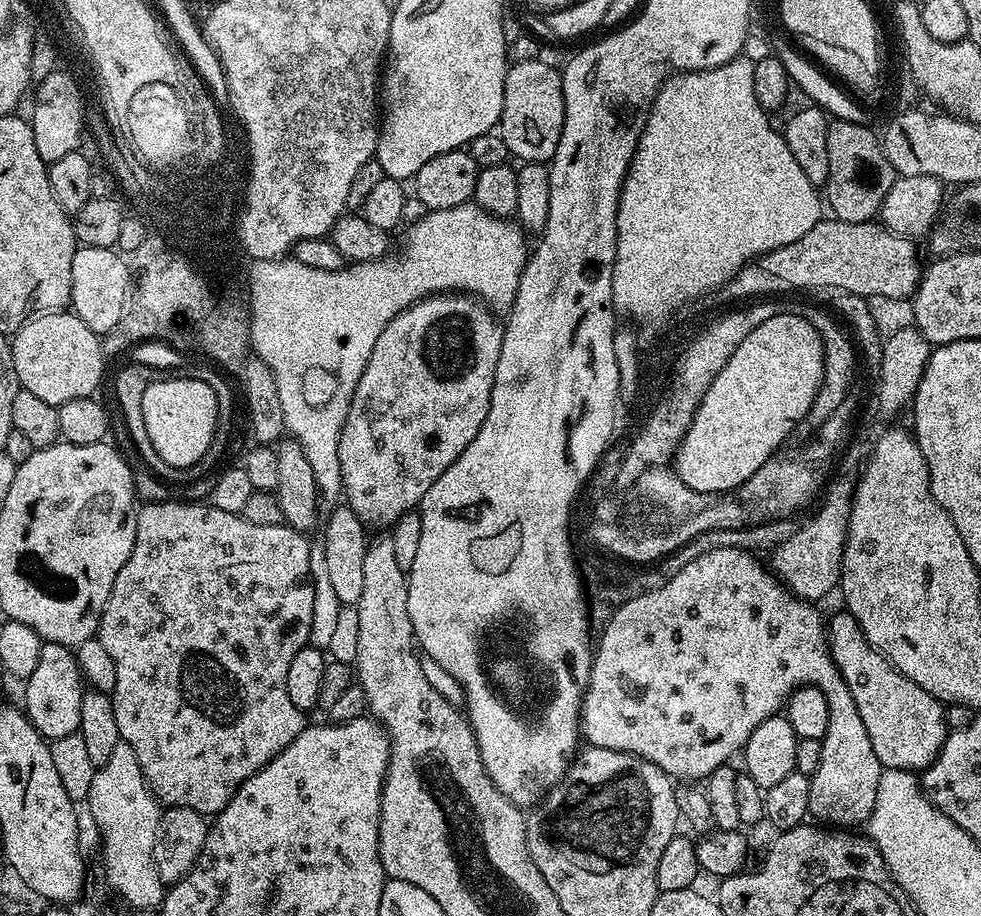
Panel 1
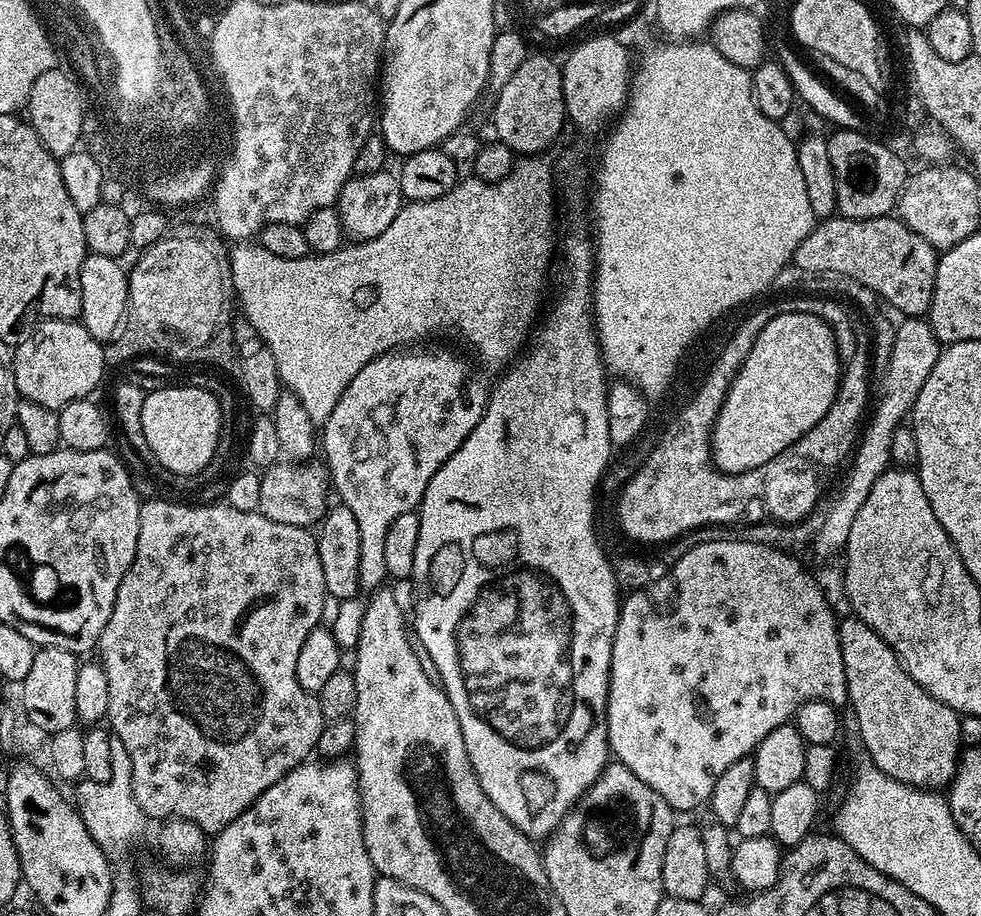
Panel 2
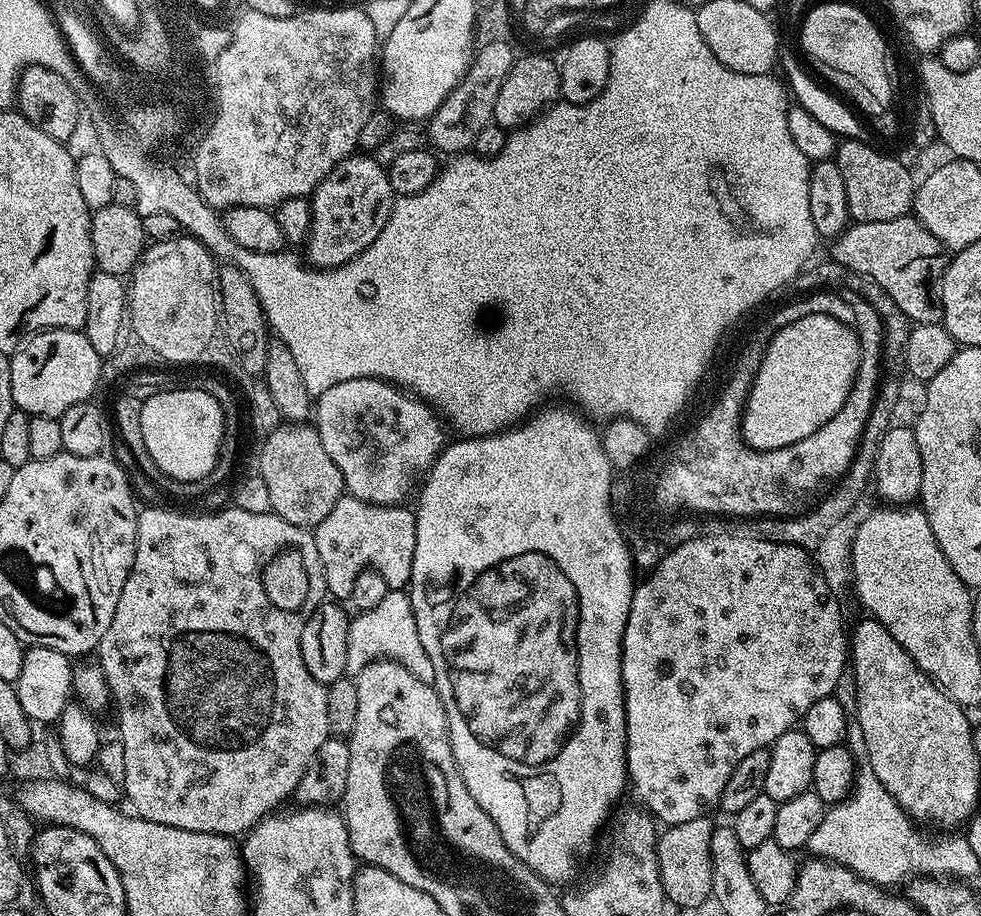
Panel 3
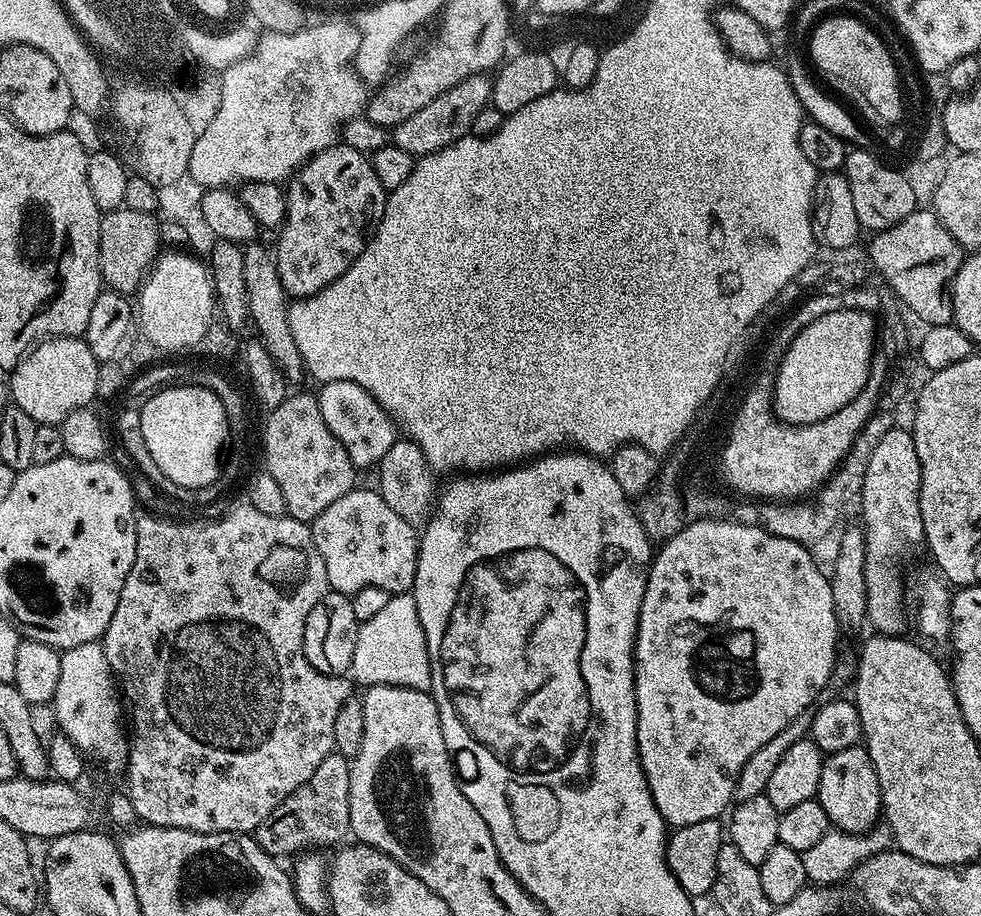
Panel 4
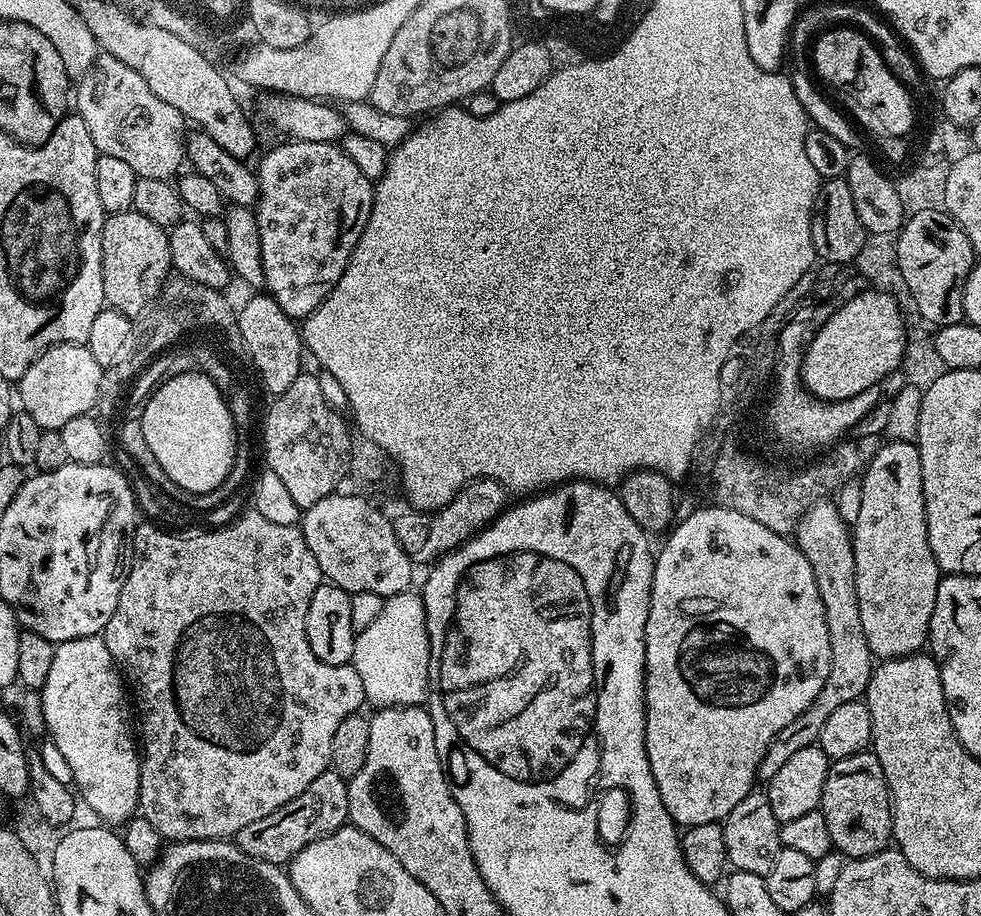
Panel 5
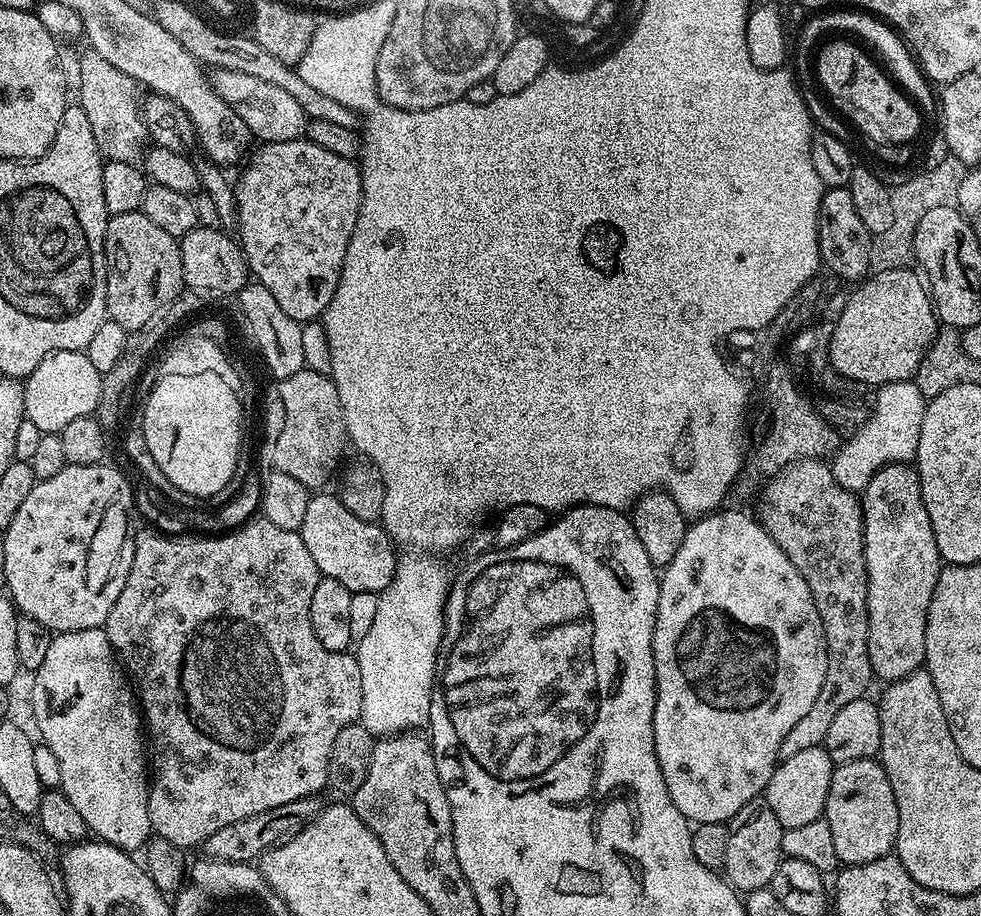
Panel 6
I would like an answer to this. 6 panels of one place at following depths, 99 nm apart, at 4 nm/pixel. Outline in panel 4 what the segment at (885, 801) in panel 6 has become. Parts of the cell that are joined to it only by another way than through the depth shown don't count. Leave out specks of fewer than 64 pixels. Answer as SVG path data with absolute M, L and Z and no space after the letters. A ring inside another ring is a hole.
M855 744L850 750L838 750L825 755L822 778L814 797L826 810L826 818L833 829L842 832L871 832L882 816L878 774L870 762L868 749ZM877 819L877 820L876 820Z

